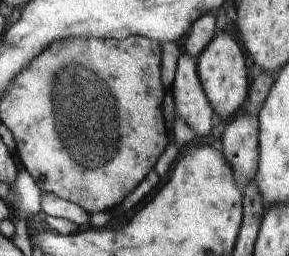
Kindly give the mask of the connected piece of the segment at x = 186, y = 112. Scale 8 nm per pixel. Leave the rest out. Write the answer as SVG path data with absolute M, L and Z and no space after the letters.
M183 53L179 60L170 91L173 92L175 115L191 125L199 135L209 135L213 109L199 81L198 62L190 54Z

